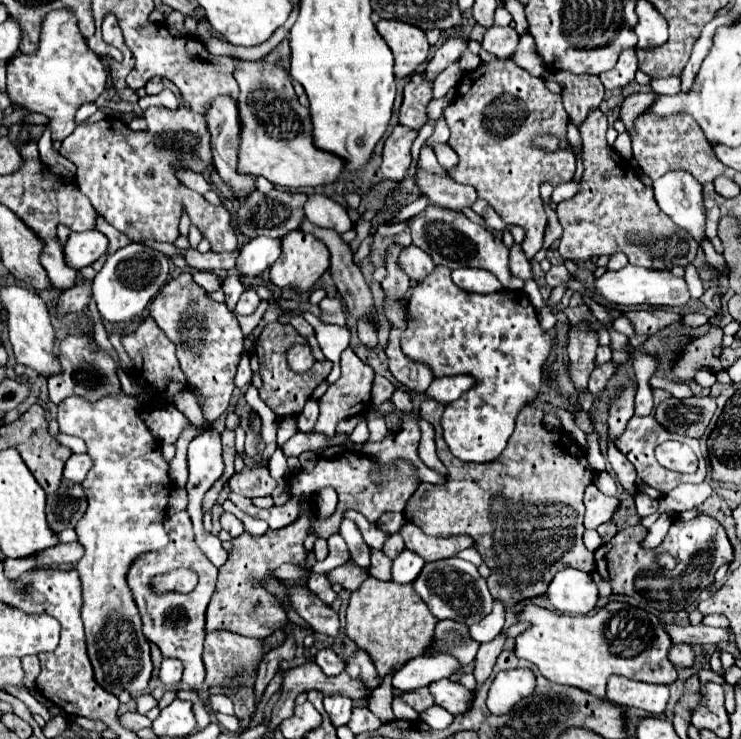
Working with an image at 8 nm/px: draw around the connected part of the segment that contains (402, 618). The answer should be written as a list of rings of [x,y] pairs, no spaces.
[[[369,576],[359,590],[351,594],[347,608],[347,634],[359,644],[359,648],[371,654],[381,680],[391,670],[401,668],[407,660],[423,654],[433,640],[435,624],[437,618],[429,612],[427,604],[415,594],[415,590],[409,584],[401,586],[393,580],[383,582]]]

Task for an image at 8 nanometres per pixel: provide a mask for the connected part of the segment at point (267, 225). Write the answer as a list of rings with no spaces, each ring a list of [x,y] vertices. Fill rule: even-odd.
[[[273,188],[269,194],[261,194],[257,190],[245,202],[241,202],[235,224],[237,224],[239,232],[247,238],[257,238],[257,236],[281,238],[289,230],[299,228],[299,222],[305,220],[305,214],[303,214],[305,202],[307,202],[307,194],[303,194],[303,192],[289,192],[289,190]]]

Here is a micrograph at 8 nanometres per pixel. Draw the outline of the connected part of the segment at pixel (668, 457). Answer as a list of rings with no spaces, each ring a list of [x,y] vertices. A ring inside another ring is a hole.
[[[663,442],[657,448],[657,462],[667,464],[667,462],[697,462],[695,452],[681,442]]]

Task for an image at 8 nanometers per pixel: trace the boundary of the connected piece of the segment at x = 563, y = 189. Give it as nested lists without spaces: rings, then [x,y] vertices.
[[[567,182],[567,184],[561,184],[561,186],[557,186],[555,190],[553,190],[553,196],[551,196],[551,202],[555,202],[555,204],[559,204],[561,200],[569,200],[571,196],[575,196],[579,192],[579,184],[577,182]]]

